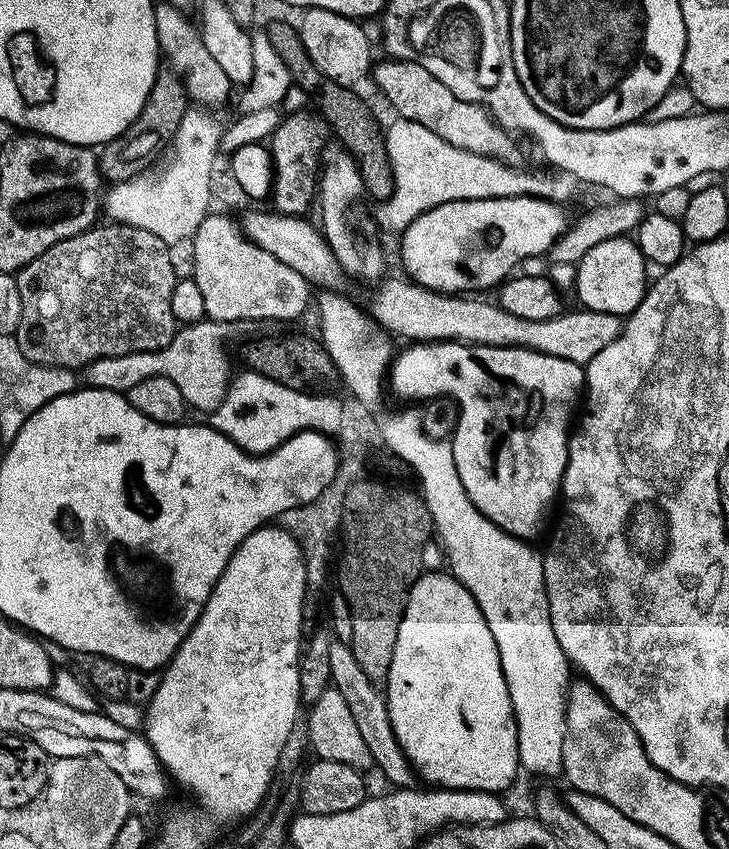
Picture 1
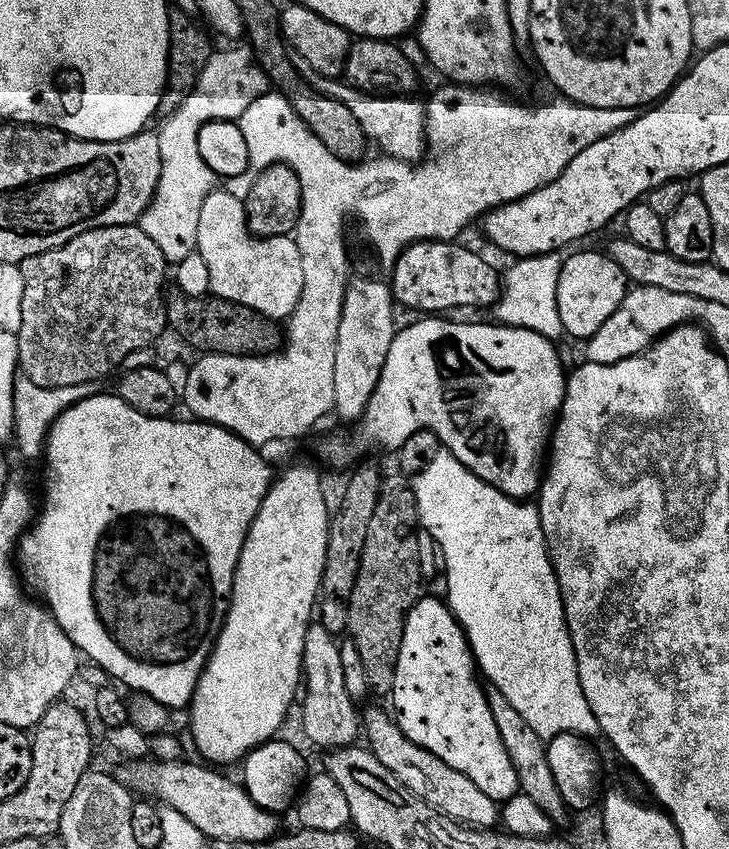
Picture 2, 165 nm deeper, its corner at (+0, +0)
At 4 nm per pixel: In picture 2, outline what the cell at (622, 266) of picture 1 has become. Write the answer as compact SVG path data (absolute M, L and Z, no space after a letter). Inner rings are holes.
M582 250L561 261L555 297L564 332L574 338L587 340L597 332L606 318L619 308L628 289L623 270L603 251Z

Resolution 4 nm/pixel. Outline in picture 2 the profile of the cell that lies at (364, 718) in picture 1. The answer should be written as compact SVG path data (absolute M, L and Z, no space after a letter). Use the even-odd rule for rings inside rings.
M380 708L363 709L362 712L362 736L366 741L368 751L406 786L422 802L426 802L434 810L438 810L446 818L457 820L460 824L467 824L469 828L495 829L502 820L501 805L494 798L490 798L483 790L478 790L462 770L454 770L442 762L430 750L410 742L406 734L402 734L400 727L396 725L395 719L388 716Z

